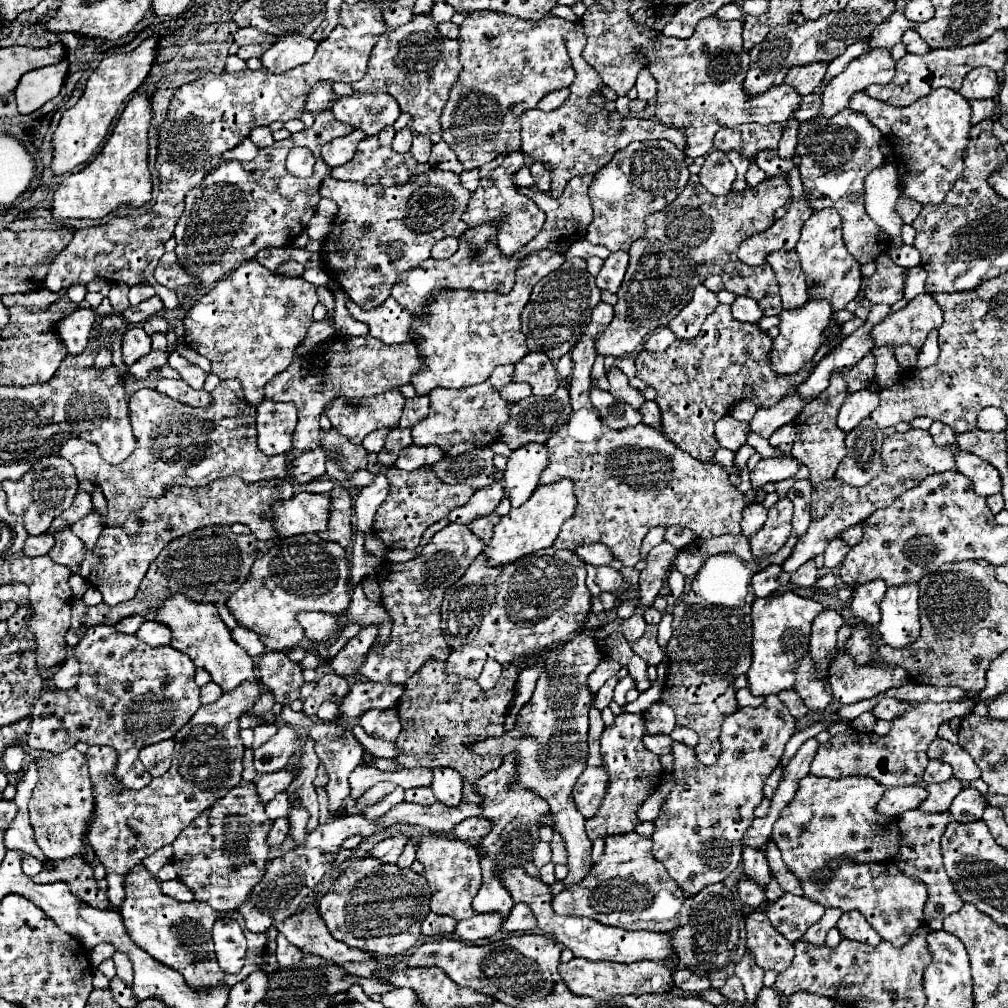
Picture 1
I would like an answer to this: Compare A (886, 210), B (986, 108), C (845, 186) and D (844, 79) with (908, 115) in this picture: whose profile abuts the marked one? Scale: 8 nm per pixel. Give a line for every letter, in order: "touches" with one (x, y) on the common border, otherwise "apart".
A: touches (897, 173)
B: touches (971, 112)
C: touches (869, 121)
D: touches (852, 94)

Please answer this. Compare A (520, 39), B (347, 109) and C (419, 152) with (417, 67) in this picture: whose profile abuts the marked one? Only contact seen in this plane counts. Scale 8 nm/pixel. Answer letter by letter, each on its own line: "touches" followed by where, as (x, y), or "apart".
A: touches (451, 87)
B: touches (383, 92)
C: touches (422, 134)

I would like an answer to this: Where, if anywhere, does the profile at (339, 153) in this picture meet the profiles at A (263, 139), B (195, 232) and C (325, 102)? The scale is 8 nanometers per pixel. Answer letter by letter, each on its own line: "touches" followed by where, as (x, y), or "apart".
A: apart
B: touches (325, 143)
C: apart

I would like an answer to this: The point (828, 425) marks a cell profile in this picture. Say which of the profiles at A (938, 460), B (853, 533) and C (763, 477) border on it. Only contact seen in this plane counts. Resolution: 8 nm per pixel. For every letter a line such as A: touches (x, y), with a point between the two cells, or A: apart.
A: touches (823, 480)
B: apart
C: touches (796, 458)

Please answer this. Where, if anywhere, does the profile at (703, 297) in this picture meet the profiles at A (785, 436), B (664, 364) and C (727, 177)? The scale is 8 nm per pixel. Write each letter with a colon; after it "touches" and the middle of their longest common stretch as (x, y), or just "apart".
A: apart
B: touches (700, 328)
C: apart

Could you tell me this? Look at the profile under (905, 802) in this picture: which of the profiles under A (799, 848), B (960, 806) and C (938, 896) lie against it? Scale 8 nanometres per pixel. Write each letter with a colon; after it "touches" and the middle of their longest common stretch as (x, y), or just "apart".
A: touches (880, 812)
B: apart
C: touches (907, 810)

